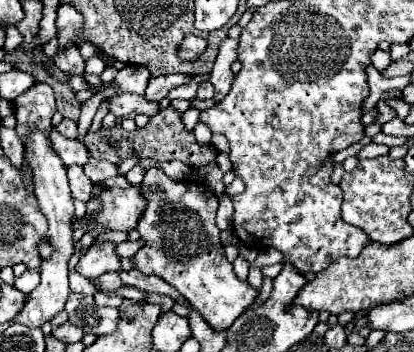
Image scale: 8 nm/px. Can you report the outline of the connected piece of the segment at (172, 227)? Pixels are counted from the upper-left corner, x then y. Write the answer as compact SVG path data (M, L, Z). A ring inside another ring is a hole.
M161 168L145 172L141 192L147 208L143 218L139 218L137 230L145 244L131 258L133 268L155 274L171 284L215 330L229 328L253 304L257 292L247 282L237 280L233 266L225 258L219 238L221 230L215 224L217 196L205 182L171 180Z

